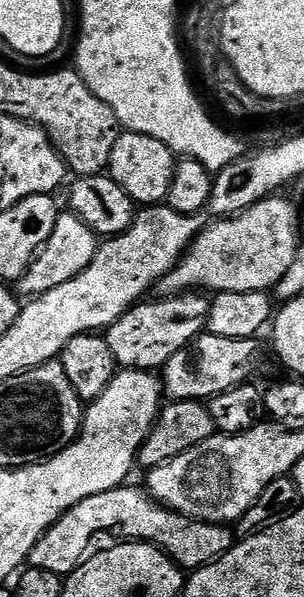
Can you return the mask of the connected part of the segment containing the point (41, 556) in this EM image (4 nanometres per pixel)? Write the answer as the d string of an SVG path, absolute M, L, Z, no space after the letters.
M124 484L109 492L89 496L72 510L66 510L37 540L31 550L30 565L36 570L53 572L60 576L71 574L93 556L128 540L148 542L168 554L176 566L194 572L200 566L216 562L233 545L233 534L227 526L214 526L208 522L194 522L183 514L168 510L156 502L146 489L139 490Z

